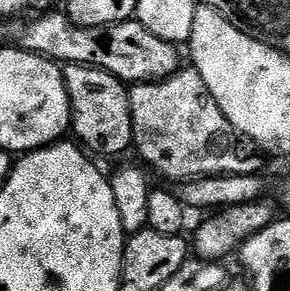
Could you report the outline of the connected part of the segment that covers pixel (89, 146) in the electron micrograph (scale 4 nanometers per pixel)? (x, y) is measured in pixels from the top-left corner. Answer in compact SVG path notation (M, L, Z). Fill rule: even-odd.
M93 67L63 68L66 93L72 110L71 134L85 152L96 155L120 155L133 146L132 114L130 113L129 88L118 77Z

